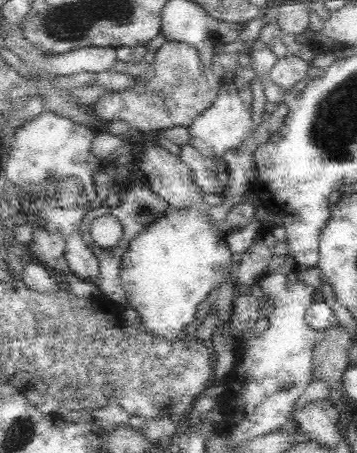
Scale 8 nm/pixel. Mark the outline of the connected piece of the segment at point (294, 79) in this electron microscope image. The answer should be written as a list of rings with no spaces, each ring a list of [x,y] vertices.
[[[293,52],[284,58],[280,57],[272,66],[268,76],[282,91],[286,89],[297,90],[304,82],[308,81],[310,65],[311,62],[302,60]]]

